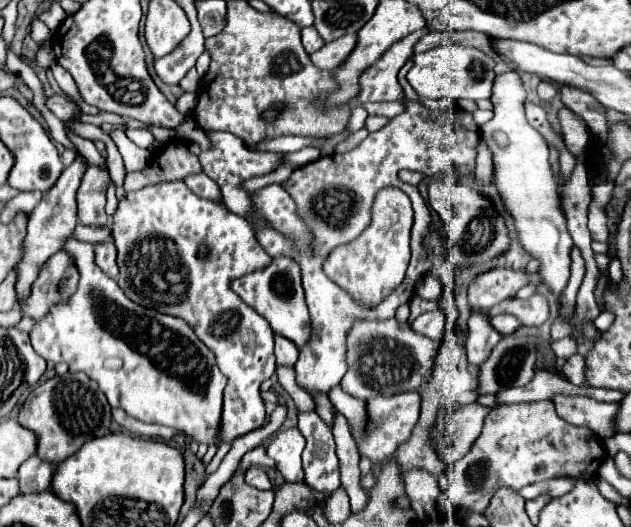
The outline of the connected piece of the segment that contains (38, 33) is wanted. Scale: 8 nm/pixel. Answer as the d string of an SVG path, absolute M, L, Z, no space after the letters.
M33 19L33 21L31 21L31 37L33 37L33 41L35 41L35 43L41 43L43 39L51 37L51 31L47 29L47 25L45 25L43 21Z

